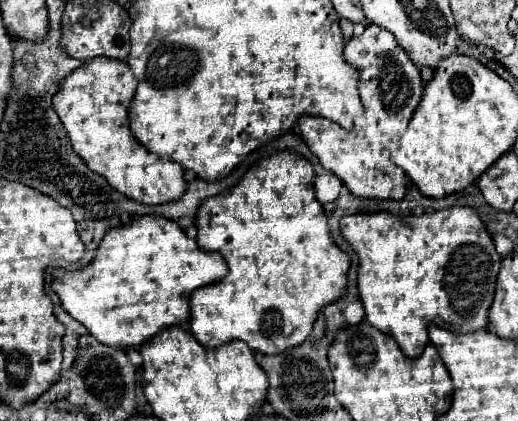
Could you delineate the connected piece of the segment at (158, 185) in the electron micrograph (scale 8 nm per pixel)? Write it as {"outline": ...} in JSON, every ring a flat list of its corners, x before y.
{"outline":[[98,57,74,69,60,85,52,105,66,127,72,149,86,165,102,175,116,191,138,203,156,205,180,199,186,181,182,165,144,149,130,133,128,103,134,95,136,79,126,61]]}

